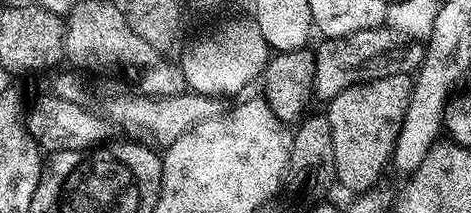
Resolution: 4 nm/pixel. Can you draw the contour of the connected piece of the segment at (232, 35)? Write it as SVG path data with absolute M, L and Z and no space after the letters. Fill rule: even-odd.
M253 21L240 31L223 31L220 35L207 35L184 46L181 66L188 88L199 95L235 95L251 82L258 80L267 67L269 48L261 29Z

